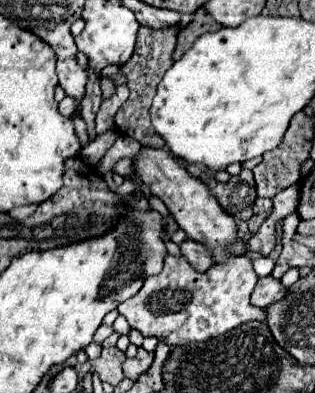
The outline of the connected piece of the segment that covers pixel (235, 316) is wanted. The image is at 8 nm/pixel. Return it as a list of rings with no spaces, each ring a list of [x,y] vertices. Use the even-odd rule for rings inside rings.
[[[168,253],[162,271],[146,277],[142,289],[132,299],[120,303],[118,311],[128,319],[132,329],[140,331],[144,337],[166,341],[168,347],[202,343],[248,321],[262,321],[266,317],[264,309],[250,305],[250,293],[256,281],[258,277],[248,257],[228,259],[228,263],[218,263],[210,271],[198,273],[190,263],[184,263],[182,257]]]

